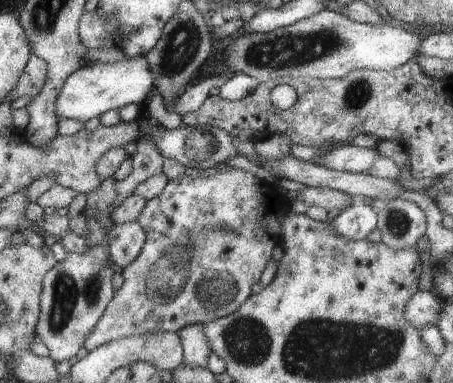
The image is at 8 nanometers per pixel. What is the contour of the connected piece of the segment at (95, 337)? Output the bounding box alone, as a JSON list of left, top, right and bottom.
[84,169,290,352]

